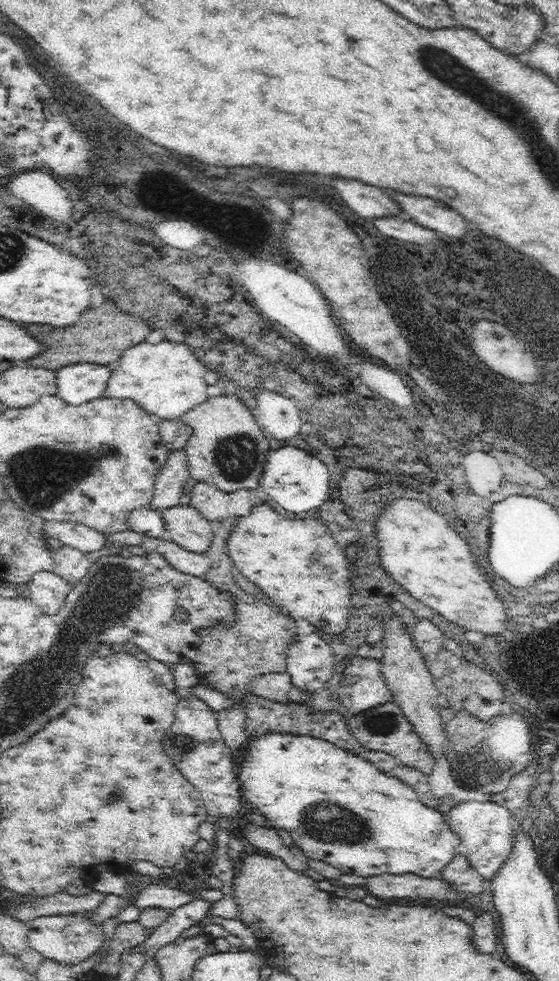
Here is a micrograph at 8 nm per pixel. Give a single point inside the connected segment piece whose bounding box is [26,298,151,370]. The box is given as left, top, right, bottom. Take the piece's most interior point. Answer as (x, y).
(101, 335)

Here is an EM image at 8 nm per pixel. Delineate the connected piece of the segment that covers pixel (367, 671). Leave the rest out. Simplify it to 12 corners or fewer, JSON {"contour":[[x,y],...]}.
{"contour":[[348,656],[338,690],[349,715],[392,701],[374,658]]}

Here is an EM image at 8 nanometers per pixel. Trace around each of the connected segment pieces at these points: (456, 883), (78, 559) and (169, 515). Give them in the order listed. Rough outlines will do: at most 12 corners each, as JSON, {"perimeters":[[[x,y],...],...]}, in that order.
{"perimeters":[[[466,855],[454,858],[438,876],[461,893],[484,892],[484,877]],[[63,545],[50,549],[54,570],[71,585],[88,572],[84,553]],[[191,504],[162,511],[171,540],[206,553],[214,532]]]}

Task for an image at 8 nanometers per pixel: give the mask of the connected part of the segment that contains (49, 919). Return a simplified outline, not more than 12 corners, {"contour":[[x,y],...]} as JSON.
{"contour":[[86,913],[26,921],[30,946],[68,964],[106,936]]}

